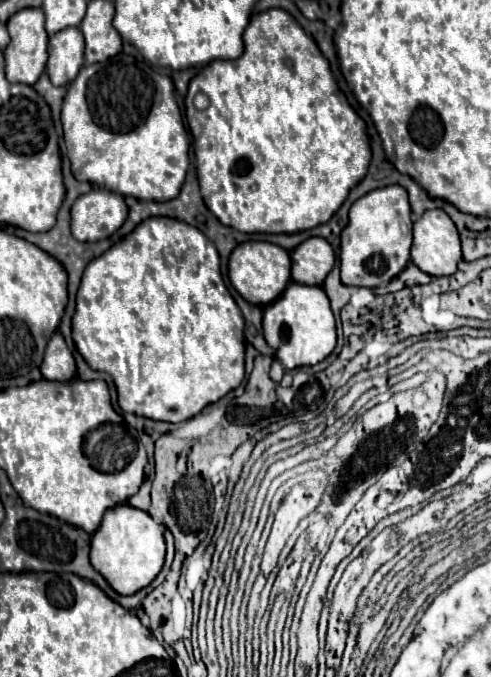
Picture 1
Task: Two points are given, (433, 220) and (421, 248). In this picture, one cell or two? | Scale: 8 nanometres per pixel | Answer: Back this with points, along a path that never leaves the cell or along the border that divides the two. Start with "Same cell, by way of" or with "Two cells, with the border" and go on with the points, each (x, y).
Same cell, by way of (439, 230)

